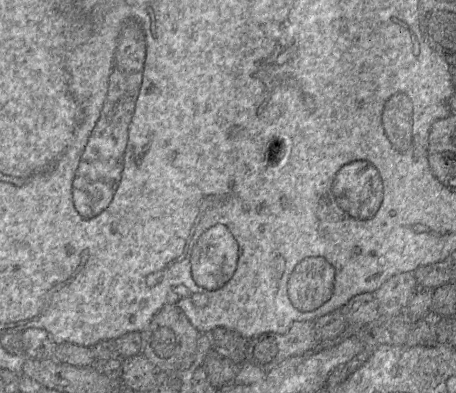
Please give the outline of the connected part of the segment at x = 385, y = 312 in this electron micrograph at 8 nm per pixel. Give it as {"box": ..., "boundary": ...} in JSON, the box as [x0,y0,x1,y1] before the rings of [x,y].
{"box":[374,272,417,317],"boundary":[[[402,272],[392,276],[374,291],[380,317],[395,317],[402,313],[417,288],[413,272]]]}

